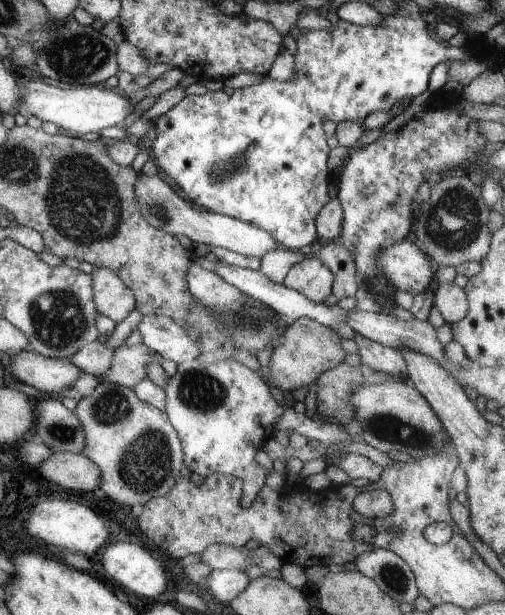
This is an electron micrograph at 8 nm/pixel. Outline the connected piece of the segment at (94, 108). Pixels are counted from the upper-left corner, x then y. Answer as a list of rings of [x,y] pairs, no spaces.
[[[17,73],[16,78],[23,94],[23,102],[19,110],[27,116],[37,116],[40,120],[50,121],[58,128],[68,130],[74,136],[99,132],[108,126],[122,126],[128,115],[134,111],[133,104],[126,95],[118,89],[111,89],[104,84],[77,85],[76,88],[62,89],[55,83],[50,84],[46,80],[30,80],[28,74]]]

